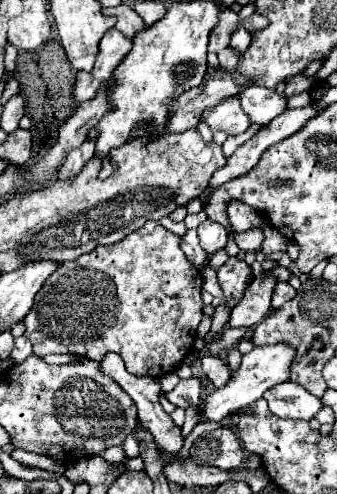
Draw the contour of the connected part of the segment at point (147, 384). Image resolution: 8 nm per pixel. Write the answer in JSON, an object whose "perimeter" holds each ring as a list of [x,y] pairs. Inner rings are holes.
{"perimeter":[[[108,353],[102,361],[100,361],[100,369],[102,373],[110,375],[116,383],[118,383],[136,403],[138,421],[140,421],[144,429],[148,429],[154,437],[154,443],[168,451],[168,453],[178,453],[182,447],[184,447],[184,437],[182,437],[182,429],[176,426],[170,415],[162,409],[160,403],[158,403],[158,395],[160,395],[160,381],[158,379],[152,379],[152,377],[140,377],[140,375],[132,375],[126,370],[126,365],[116,353]]]}

